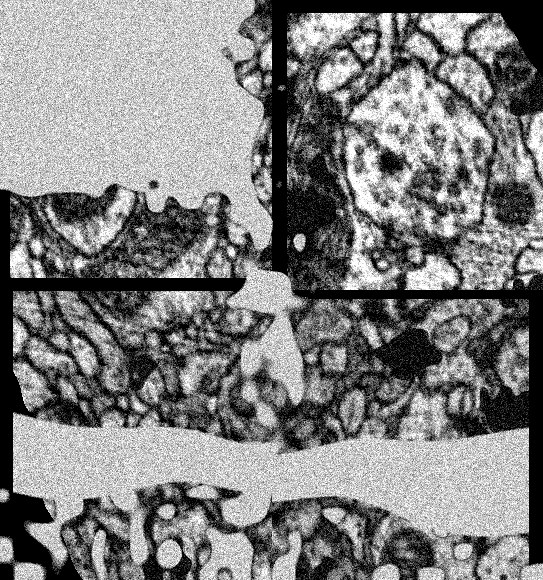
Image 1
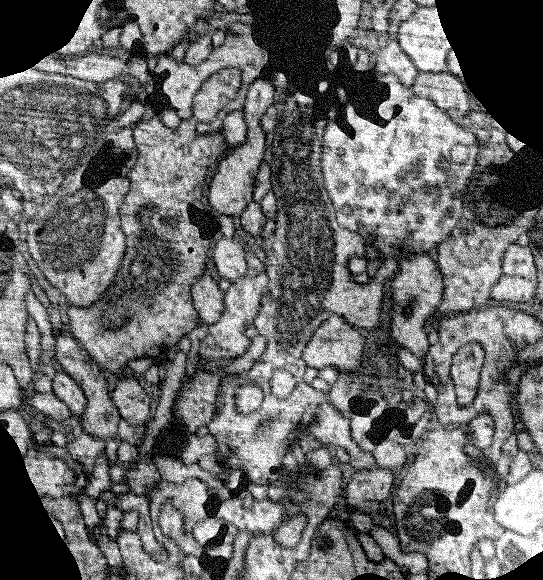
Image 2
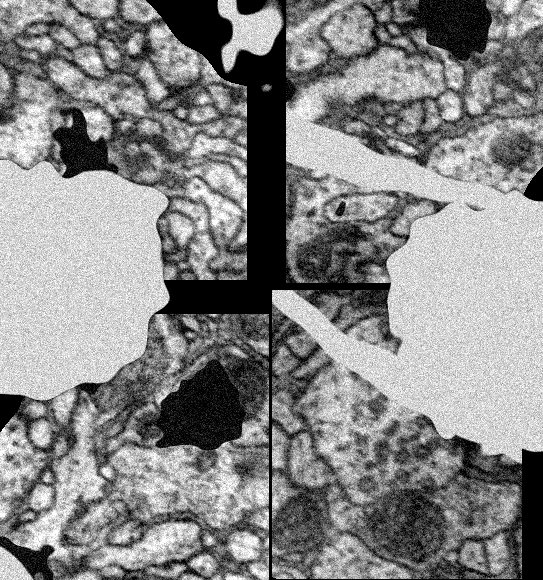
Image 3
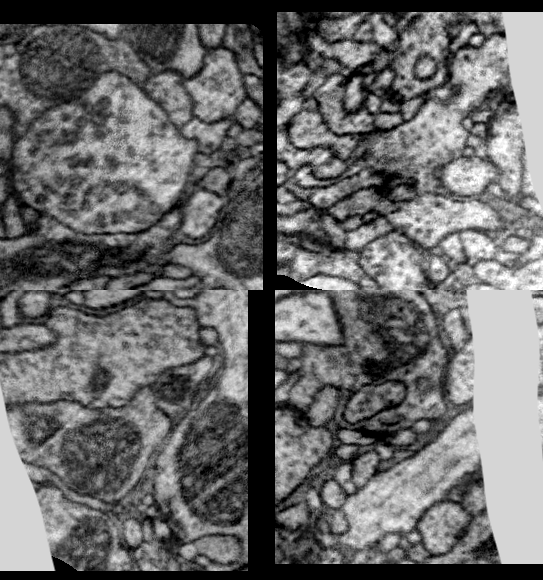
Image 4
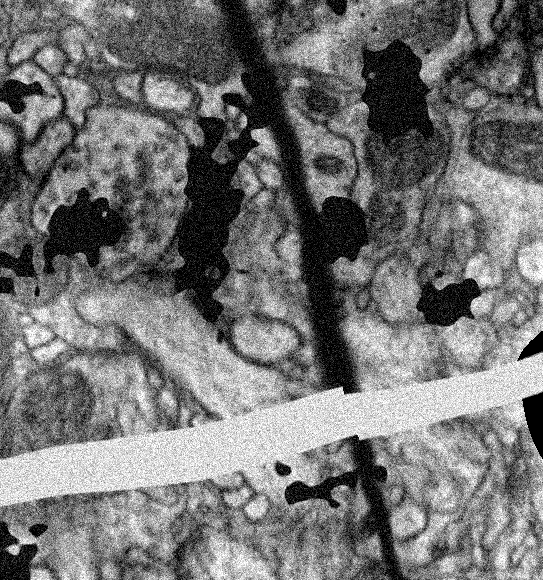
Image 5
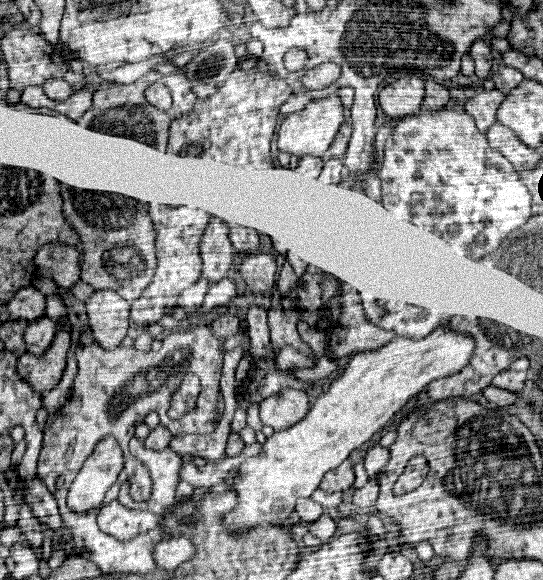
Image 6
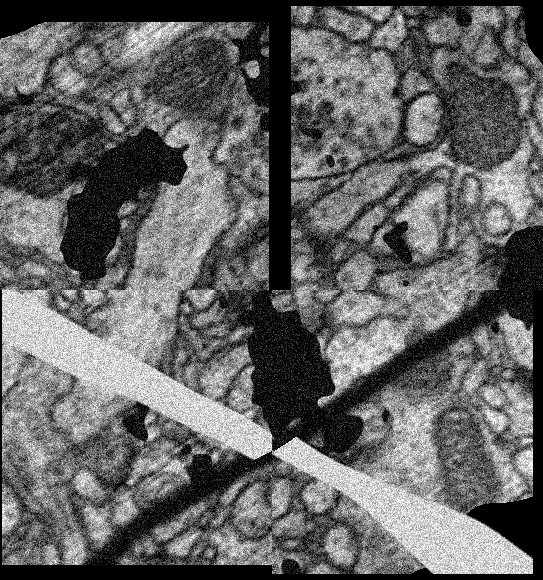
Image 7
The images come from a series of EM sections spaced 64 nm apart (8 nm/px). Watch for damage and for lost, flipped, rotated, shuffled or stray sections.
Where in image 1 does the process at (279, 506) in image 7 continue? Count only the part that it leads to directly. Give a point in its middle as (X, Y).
(43, 355)

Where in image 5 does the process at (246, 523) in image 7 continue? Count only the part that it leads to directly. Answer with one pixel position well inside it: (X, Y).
(464, 339)

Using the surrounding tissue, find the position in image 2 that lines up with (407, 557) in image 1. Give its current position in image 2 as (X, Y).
(428, 508)

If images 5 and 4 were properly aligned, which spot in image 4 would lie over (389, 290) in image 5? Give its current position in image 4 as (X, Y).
(478, 166)

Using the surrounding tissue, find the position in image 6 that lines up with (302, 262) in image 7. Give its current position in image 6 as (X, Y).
(287, 324)

